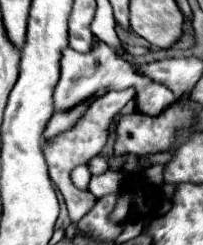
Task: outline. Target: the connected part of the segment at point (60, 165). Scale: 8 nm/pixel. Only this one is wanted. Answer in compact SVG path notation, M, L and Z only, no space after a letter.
M127 87L127 89L121 89L121 91L109 91L97 99L93 99L93 103L89 103L87 111L83 113L83 117L71 127L67 129L65 133L53 137L53 139L47 139L43 143L43 153L45 153L45 161L49 165L49 177L53 181L53 187L63 195L65 199L65 205L67 205L67 211L69 211L69 217L73 223L77 223L81 217L85 217L89 213L89 209L93 207L95 203L95 197L89 193L89 191L79 191L77 187L73 187L71 179L69 179L69 173L73 167L77 165L83 165L87 163L91 157L99 155L101 149L105 147L107 139L109 139L109 127L115 119L115 115L125 107L125 103L129 99L135 97L135 89L133 87Z

